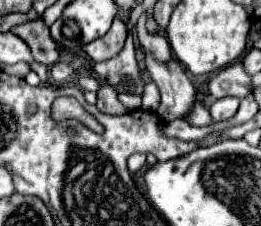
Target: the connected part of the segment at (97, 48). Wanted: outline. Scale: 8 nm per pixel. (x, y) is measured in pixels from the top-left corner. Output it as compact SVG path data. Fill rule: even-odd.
M115 17L111 29L103 37L99 37L91 43L84 45L83 51L93 61L105 61L105 59L113 57L123 47L125 35L127 35L127 27L125 27L123 19L121 17Z

